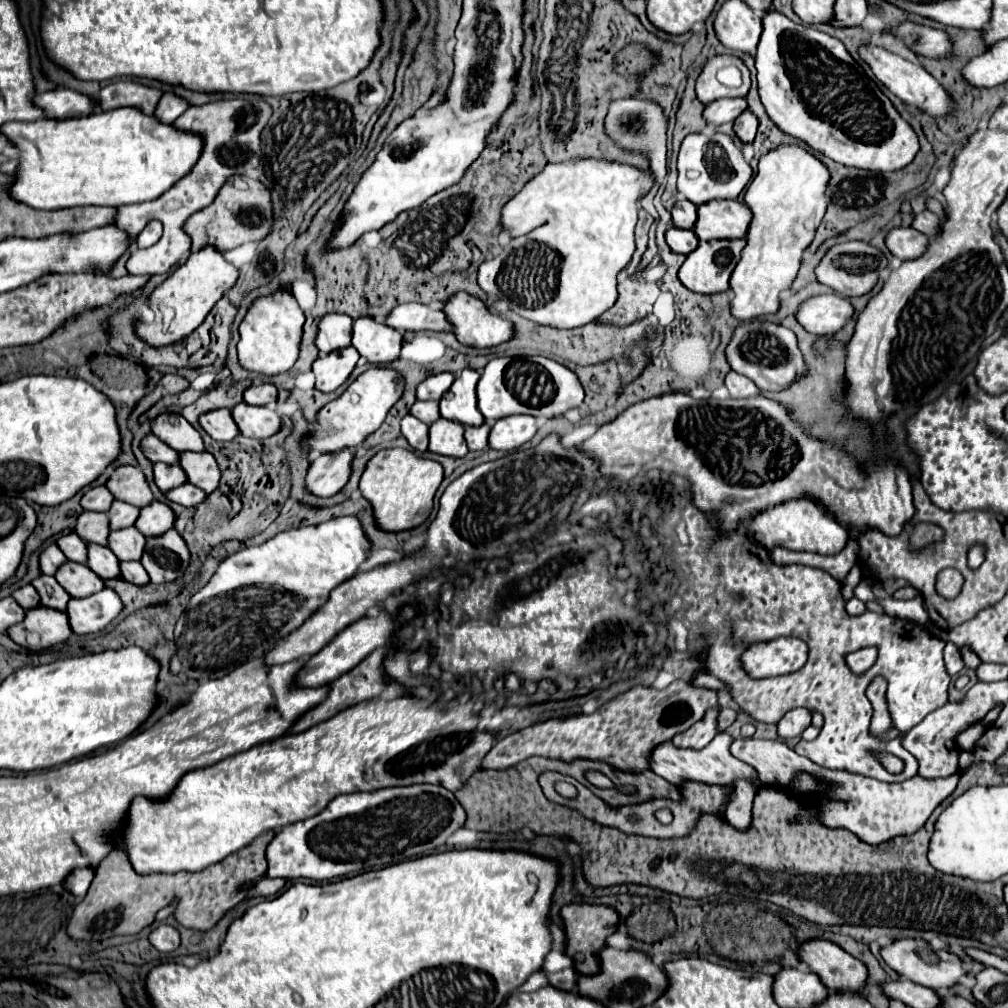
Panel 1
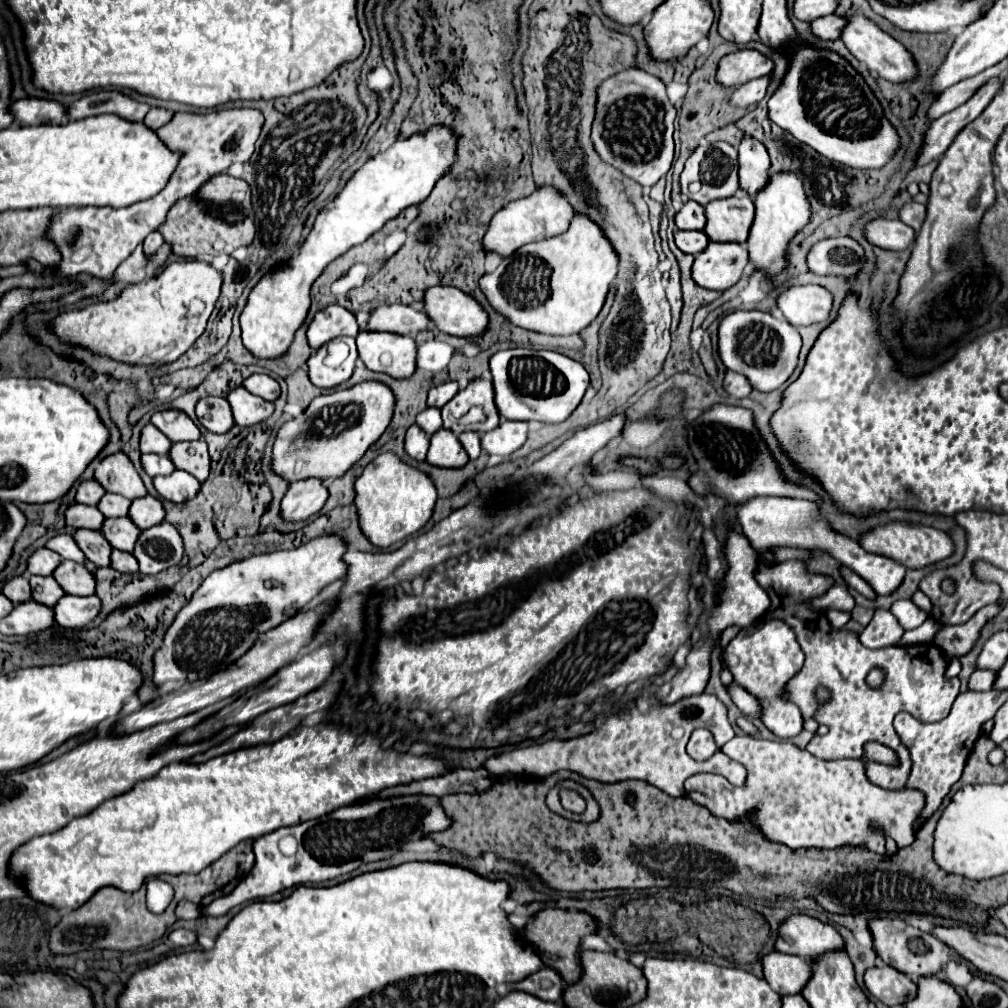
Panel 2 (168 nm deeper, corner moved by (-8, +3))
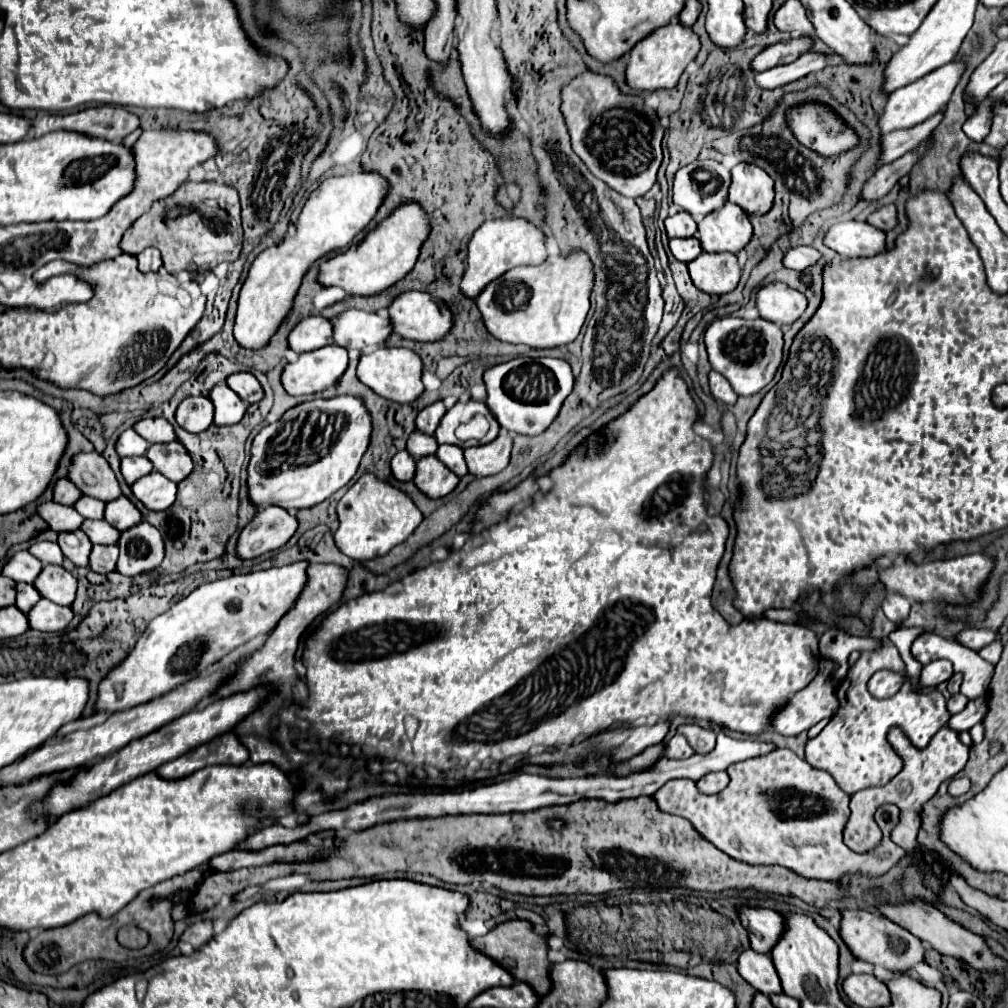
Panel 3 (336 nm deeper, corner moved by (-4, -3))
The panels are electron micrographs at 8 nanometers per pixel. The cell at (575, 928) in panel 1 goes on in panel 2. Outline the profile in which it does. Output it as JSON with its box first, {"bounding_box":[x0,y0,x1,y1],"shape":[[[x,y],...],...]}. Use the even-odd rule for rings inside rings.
{"bounding_box":[524,908,598,984],"shape":[[[546,908],[536,914],[536,922],[530,924],[524,930],[524,940],[530,942],[538,948],[538,954],[544,964],[556,968],[566,984],[574,984],[582,976],[582,964],[580,964],[580,940],[588,934],[598,932],[598,922],[594,916],[588,912],[572,912],[572,910],[562,910],[562,908]]]}

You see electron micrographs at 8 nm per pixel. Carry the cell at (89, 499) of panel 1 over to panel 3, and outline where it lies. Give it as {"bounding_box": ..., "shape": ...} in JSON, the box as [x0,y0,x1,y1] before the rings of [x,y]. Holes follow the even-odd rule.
{"bounding_box":[54,478,80,506],"shape":[[[58,478],[54,484],[54,502],[72,506],[72,502],[76,502],[76,498],[80,498],[80,490],[76,490],[76,486],[72,486],[72,482],[68,482],[68,478]]]}

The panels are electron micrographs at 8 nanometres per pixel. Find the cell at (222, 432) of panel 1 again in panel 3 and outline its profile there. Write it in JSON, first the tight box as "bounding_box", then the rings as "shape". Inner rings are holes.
{"bounding_box":[176,396,212,432],"shape":[[[206,396],[184,398],[176,408],[176,422],[188,432],[206,430],[212,424],[212,402]]]}

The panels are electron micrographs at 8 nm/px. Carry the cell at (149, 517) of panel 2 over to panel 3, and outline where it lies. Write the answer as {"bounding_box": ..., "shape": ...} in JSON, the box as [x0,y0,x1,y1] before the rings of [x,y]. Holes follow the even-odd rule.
{"bounding_box":[104,496,142,530],"shape":[[[118,496],[116,500],[106,504],[104,520],[112,524],[116,530],[128,530],[136,526],[136,522],[142,522],[142,514],[126,496]]]}

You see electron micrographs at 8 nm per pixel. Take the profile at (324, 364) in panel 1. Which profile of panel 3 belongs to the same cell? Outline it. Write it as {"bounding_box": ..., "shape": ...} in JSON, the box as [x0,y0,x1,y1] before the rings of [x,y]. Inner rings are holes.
{"bounding_box":[282,344,348,396],"shape":[[[330,344],[324,346],[320,350],[312,350],[312,352],[304,352],[298,356],[296,362],[288,362],[282,370],[282,386],[290,396],[302,396],[302,394],[314,394],[314,392],[322,392],[326,386],[334,386],[336,380],[344,374],[348,366],[348,352],[344,352],[344,348]]]}

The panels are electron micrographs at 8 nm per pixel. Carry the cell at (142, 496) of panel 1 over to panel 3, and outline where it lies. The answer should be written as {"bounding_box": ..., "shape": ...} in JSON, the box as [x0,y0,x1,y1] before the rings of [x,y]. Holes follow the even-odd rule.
{"bounding_box":[68,452,120,502],"shape":[[[80,452],[72,458],[70,462],[70,470],[68,470],[68,480],[74,482],[86,482],[86,484],[96,484],[96,486],[76,486],[82,494],[92,496],[92,498],[100,498],[102,502],[110,502],[112,498],[118,498],[120,486],[118,480],[114,476],[114,472],[110,470],[108,462],[98,454],[98,452]]]}

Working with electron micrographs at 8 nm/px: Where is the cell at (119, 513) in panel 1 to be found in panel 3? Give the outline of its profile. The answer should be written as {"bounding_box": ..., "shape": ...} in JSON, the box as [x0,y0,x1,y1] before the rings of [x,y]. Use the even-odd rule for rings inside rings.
{"bounding_box":[74,496,104,520],"shape":[[[80,496],[76,502],[74,502],[74,510],[84,516],[84,518],[92,518],[92,520],[102,520],[104,518],[104,502],[92,498],[92,496]]]}

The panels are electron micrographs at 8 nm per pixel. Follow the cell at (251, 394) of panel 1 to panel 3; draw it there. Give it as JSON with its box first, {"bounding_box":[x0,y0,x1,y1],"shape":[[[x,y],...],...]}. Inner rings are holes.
{"bounding_box":[226,372,264,404],"shape":[[[236,372],[236,374],[230,374],[226,378],[226,384],[248,404],[252,402],[258,402],[264,392],[260,388],[260,382],[250,374],[250,372]]]}

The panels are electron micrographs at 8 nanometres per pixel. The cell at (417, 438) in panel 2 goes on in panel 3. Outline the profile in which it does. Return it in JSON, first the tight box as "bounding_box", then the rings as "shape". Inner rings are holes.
{"bounding_box":[392,450,416,482],"shape":[[[402,450],[392,458],[392,474],[398,482],[410,482],[414,478],[414,470],[416,470],[416,462],[412,462],[412,458],[408,458],[408,452]]]}

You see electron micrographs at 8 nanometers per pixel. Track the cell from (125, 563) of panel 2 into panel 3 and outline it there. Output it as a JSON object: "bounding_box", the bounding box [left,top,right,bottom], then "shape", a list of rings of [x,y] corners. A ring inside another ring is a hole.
{"bounding_box":[88,546,118,574],"shape":[[[92,546],[88,568],[98,574],[108,574],[116,568],[116,558],[118,558],[116,546]]]}

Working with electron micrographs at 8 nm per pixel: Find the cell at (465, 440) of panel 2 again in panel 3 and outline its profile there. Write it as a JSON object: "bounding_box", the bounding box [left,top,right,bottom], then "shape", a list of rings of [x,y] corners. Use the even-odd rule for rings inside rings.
{"bounding_box":[436,444,468,478],"shape":[[[442,444],[442,446],[438,446],[438,450],[436,450],[436,458],[448,468],[448,470],[452,470],[458,478],[462,478],[466,472],[468,472],[468,468],[464,466],[464,456],[462,456],[462,448],[458,448],[458,446],[448,446],[448,444]]]}

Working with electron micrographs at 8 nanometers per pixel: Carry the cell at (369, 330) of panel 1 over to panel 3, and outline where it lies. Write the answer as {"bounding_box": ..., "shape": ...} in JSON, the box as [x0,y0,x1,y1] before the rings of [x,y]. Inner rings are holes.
{"bounding_box":[358,348,424,404],"shape":[[[378,348],[370,354],[360,356],[358,364],[358,380],[372,388],[378,396],[398,402],[398,404],[410,404],[424,392],[422,384],[422,360],[416,352],[408,348]]]}

